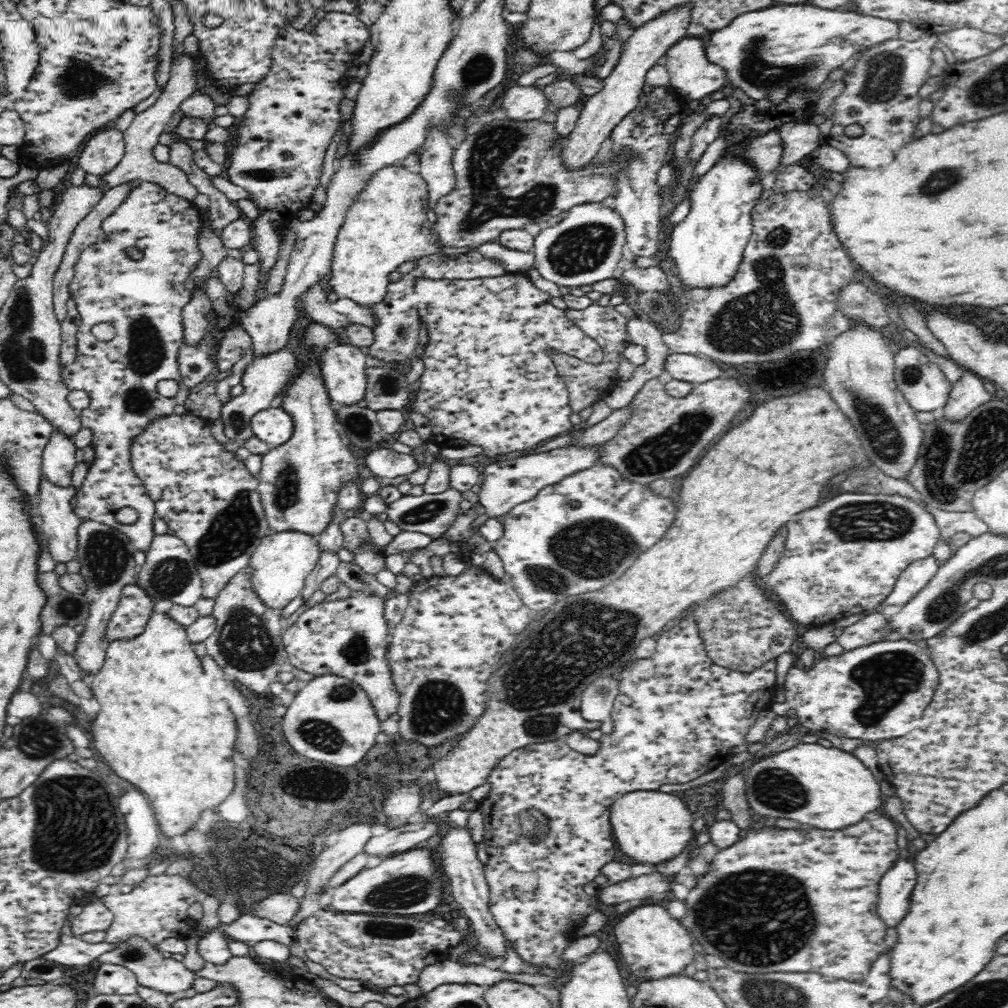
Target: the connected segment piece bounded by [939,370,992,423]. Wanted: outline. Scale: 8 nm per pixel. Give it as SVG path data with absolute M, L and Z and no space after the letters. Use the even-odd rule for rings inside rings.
M970 370L952 384L947 403L939 411L942 418L950 423L964 422L974 409L990 402L990 394L984 389L982 380Z

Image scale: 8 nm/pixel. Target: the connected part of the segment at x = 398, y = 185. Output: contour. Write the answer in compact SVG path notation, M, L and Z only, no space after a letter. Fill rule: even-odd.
M401 164L382 168L370 178L364 190L360 192L358 200L348 209L333 246L332 278L328 283L339 298L349 298L362 306L378 304L386 296L386 286L389 285L388 275L396 271L402 262L434 254L437 249L444 247L437 244L436 231L426 217L430 210L428 187L420 172L416 174Z

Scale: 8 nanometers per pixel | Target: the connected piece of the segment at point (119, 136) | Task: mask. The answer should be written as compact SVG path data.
M103 129L91 137L86 148L80 152L79 168L88 175L101 176L112 172L125 156L123 133Z

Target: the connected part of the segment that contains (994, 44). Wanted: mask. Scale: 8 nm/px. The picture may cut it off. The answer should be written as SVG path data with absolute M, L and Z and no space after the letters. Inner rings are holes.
M968 27L939 33L937 37L958 62L976 60L1005 45L1002 36Z

